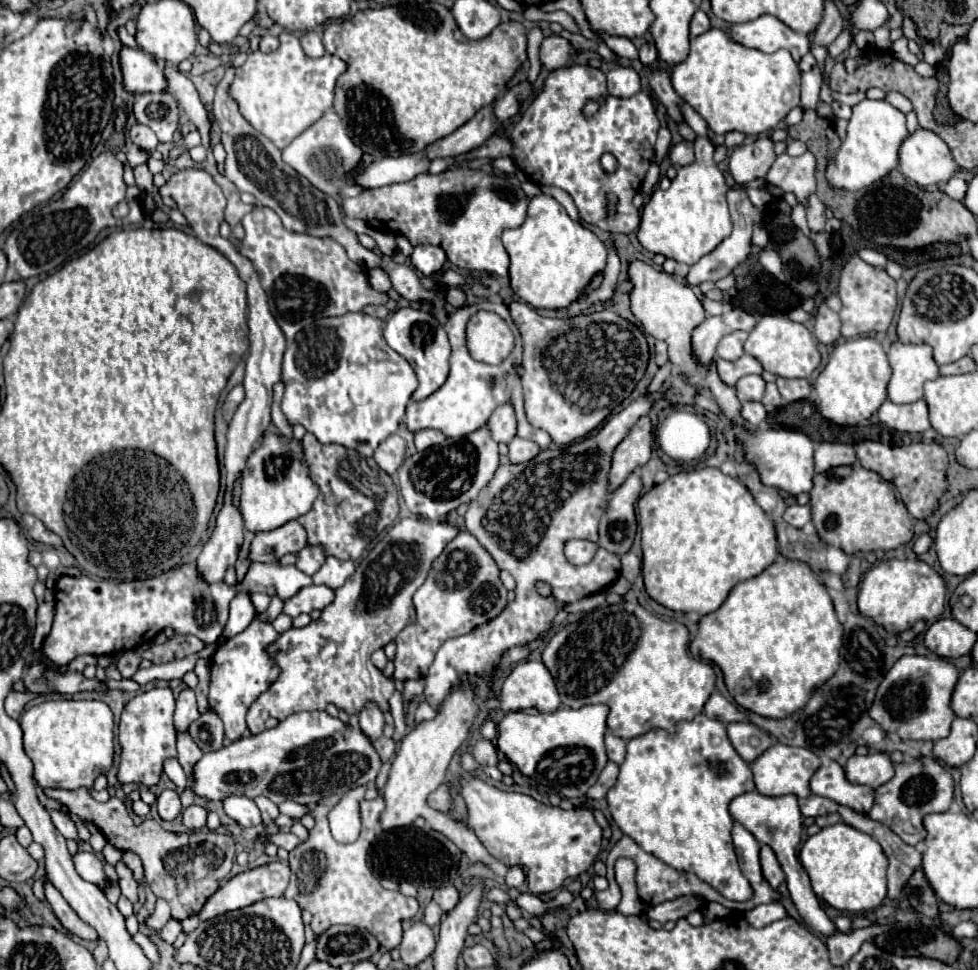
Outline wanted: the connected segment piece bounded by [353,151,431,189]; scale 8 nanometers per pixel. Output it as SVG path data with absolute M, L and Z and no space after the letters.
M425 151L403 155L403 157L383 157L373 161L363 171L353 175L353 181L363 189L377 189L393 183L411 181L419 173L425 173L431 165L431 159Z

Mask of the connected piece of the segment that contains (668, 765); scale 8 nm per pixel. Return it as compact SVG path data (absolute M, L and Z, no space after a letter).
M701 713L693 721L681 721L673 731L651 729L639 737L629 739L625 761L619 765L615 787L611 787L607 793L607 803L609 811L613 811L613 821L617 827L635 839L635 843L647 853L659 857L679 871L695 873L729 901L749 901L751 885L737 865L731 841L733 819L727 807L733 797L753 789L753 773L729 743L725 725Z

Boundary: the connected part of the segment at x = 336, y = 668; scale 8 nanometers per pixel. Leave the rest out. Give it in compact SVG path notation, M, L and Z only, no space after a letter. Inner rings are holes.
M401 519L397 525L393 525L387 535L361 559L357 571L345 581L345 585L335 591L335 601L323 609L321 619L311 621L303 629L289 629L275 641L275 659L281 667L281 675L249 707L247 725L251 733L261 733L269 717L283 721L299 711L325 711L329 703L333 703L337 709L343 709L347 715L359 715L359 709L373 701L383 713L387 713L395 685L371 663L371 655L373 651L385 647L389 641L395 641L399 631L403 631L407 625L415 623L415 607L411 597L423 585L431 563L441 555L445 545L455 539L459 531L461 529L449 521L431 523L423 519Z

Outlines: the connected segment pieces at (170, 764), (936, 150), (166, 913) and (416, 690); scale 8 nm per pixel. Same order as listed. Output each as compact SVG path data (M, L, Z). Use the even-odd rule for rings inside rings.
M167 759L165 763L163 763L163 773L177 785L177 787L185 787L187 785L187 775L183 773L183 767L179 765L179 761L177 759Z
M917 129L901 145L897 169L921 189L943 189L959 167L933 131Z
M159 901L157 907L155 907L155 913L147 919L147 925L151 929L161 929L169 919L171 919L171 911L169 911L167 901Z
M417 679L417 681L407 681L405 683L405 691L403 691L403 697L407 701L411 701L415 695L421 695L425 689L425 681L423 679Z

